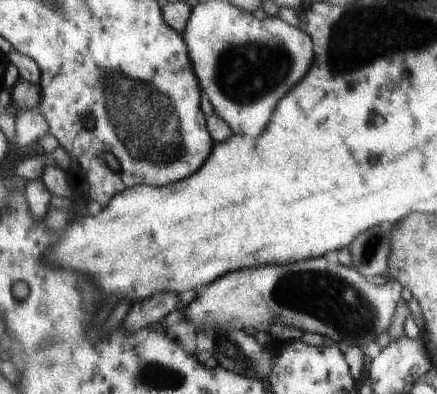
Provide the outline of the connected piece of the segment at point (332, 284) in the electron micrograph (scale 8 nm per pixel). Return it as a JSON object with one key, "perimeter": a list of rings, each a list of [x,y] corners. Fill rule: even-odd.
{"perimeter":[[[326,256],[320,259],[308,259],[308,261],[296,261],[290,265],[272,265],[272,267],[254,267],[254,269],[242,269],[228,273],[220,279],[216,279],[212,285],[208,285],[194,303],[190,303],[185,309],[187,318],[193,322],[196,332],[200,328],[208,326],[244,329],[252,326],[264,328],[272,323],[296,327],[302,333],[310,331],[322,335],[326,341],[337,344],[345,343],[358,346],[362,351],[365,347],[373,344],[381,335],[388,333],[396,305],[392,297],[388,295],[386,281],[378,285],[372,279],[363,276],[356,268],[344,264],[331,262]]]}

